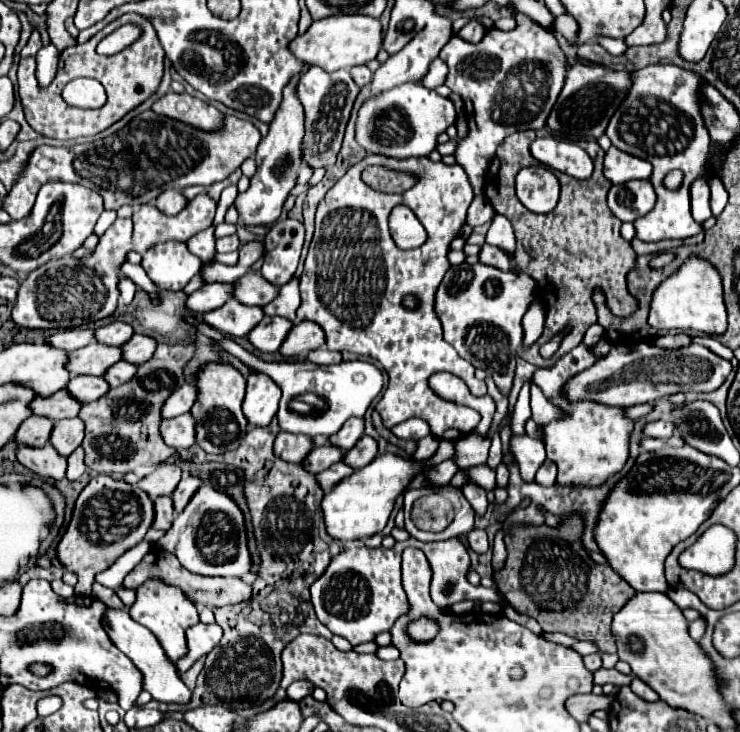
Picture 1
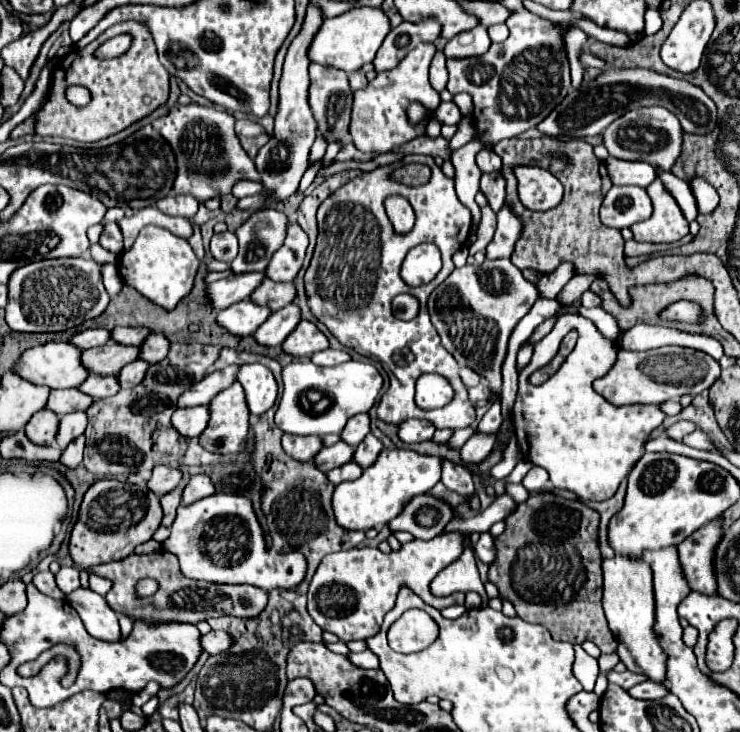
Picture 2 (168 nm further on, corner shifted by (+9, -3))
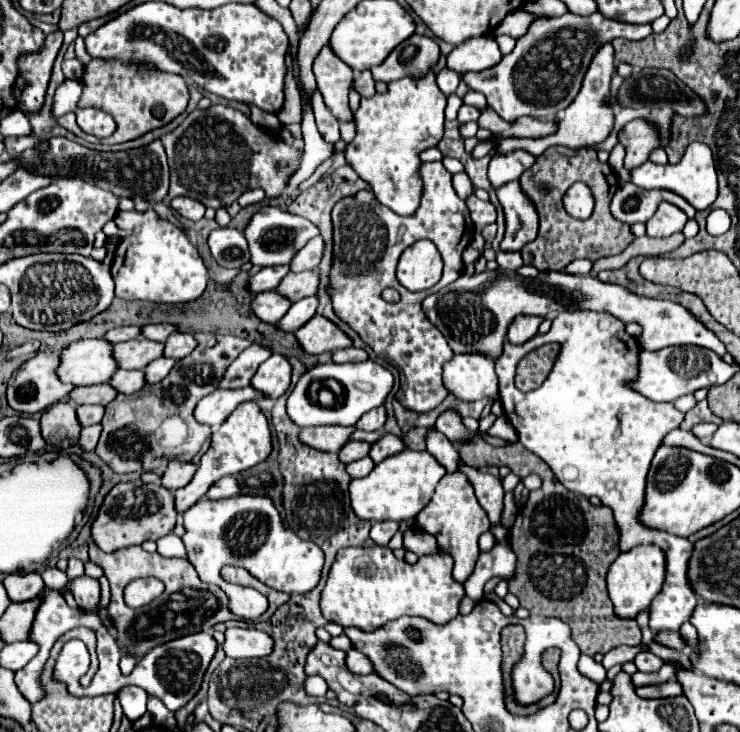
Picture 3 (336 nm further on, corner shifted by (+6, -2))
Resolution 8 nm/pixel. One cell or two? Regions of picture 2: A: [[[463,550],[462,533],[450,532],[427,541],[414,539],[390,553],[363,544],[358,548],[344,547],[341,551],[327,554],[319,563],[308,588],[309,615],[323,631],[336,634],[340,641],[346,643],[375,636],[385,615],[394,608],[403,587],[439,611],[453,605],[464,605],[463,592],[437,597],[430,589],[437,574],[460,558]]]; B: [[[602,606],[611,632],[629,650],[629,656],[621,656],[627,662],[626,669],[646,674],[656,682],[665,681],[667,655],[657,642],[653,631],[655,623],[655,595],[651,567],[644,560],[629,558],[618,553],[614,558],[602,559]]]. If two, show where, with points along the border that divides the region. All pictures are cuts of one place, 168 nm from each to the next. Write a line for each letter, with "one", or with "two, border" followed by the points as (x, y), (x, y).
A: one
B: one

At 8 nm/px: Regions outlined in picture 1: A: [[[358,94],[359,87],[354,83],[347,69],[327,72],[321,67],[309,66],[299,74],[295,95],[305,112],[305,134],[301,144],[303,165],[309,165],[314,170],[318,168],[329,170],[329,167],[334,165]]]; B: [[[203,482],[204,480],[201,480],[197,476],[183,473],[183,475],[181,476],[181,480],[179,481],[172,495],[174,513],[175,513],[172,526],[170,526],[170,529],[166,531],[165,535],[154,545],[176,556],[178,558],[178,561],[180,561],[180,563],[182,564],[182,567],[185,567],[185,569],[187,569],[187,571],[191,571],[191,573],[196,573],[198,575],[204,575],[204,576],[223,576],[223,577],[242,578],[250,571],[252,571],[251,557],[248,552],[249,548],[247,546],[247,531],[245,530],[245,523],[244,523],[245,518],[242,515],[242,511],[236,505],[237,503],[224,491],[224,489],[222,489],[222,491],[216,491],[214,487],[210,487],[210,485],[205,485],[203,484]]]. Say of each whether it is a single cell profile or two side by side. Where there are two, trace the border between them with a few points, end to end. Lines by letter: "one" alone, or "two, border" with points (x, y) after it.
A: one
B: two, border (202, 483), (194, 491), (182, 510), (175, 516)

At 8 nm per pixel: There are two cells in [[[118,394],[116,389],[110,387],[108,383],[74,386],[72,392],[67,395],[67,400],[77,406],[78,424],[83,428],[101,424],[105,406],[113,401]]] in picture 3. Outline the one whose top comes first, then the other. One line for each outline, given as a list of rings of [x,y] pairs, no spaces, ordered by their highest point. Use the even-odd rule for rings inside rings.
[[[108,383],[74,386],[72,392],[67,395],[67,400],[70,400],[79,405],[103,405],[106,406],[110,401],[113,401],[118,396],[116,389],[110,387]]]
[[[79,405],[76,409],[78,424],[81,428],[101,424],[104,411],[103,405]]]

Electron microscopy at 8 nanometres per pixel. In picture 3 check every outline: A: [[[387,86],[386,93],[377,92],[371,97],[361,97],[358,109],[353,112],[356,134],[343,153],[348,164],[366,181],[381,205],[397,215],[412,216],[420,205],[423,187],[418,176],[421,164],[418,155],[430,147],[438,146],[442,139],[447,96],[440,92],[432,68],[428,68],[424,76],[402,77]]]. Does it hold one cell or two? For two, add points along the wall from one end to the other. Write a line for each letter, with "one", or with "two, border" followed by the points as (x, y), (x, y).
A: one

